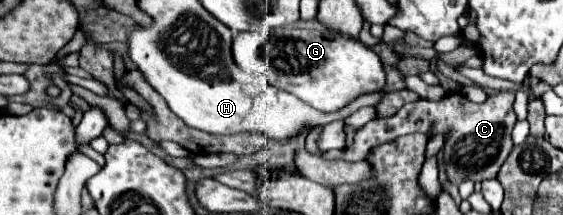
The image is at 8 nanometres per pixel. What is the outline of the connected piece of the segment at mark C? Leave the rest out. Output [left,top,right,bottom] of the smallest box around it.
[326,91,516,183]

